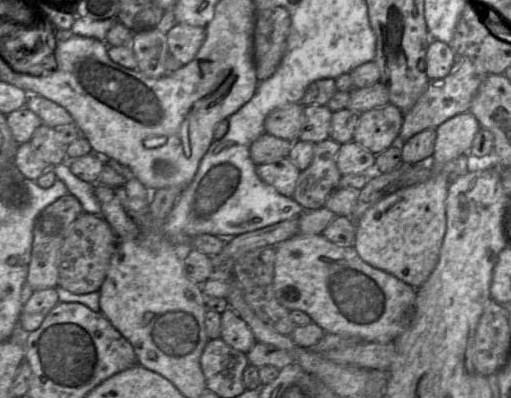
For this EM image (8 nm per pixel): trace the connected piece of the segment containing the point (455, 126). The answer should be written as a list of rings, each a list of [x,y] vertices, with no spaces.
[[[469,111],[448,119],[436,128],[434,152],[430,160],[445,164],[469,153],[479,129],[479,122]]]

